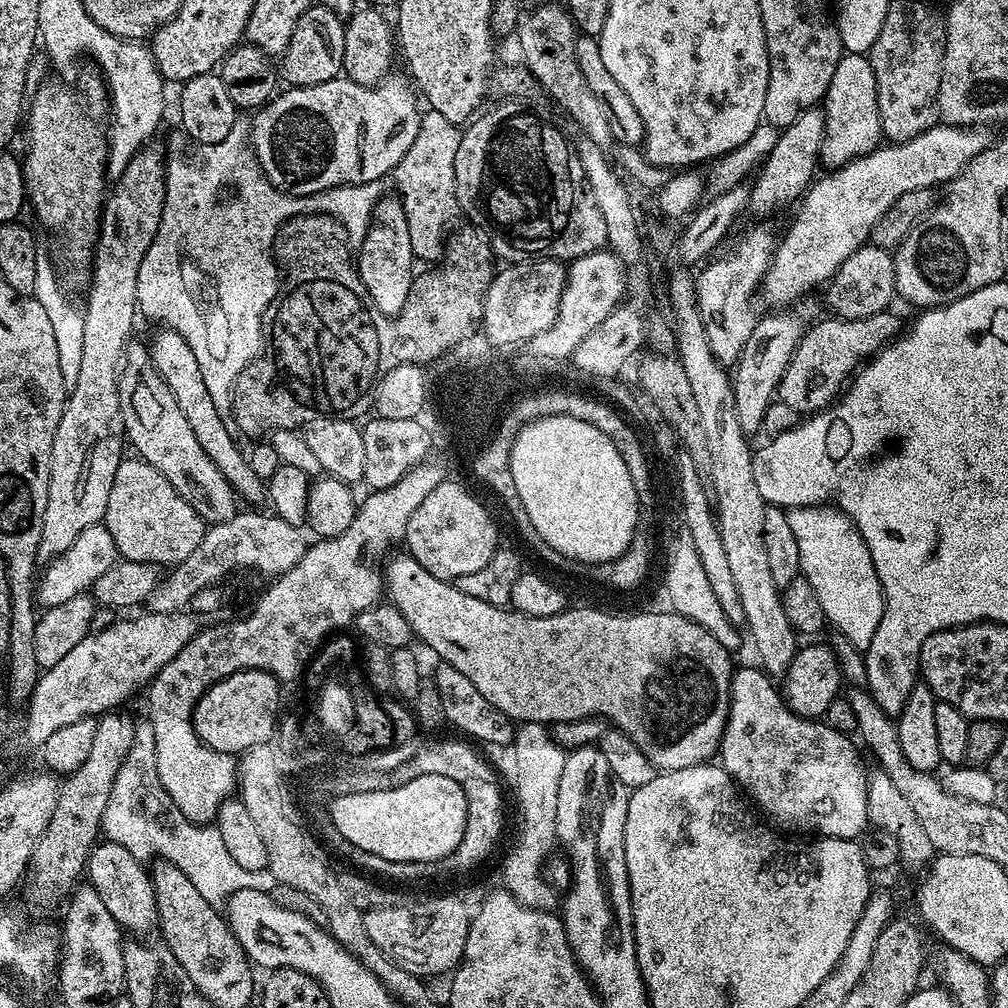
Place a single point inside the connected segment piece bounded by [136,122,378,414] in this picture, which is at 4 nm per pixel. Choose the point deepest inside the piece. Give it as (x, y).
(207, 275)

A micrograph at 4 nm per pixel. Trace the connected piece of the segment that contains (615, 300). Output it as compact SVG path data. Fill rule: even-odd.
M611 250L579 256L567 265L566 271L568 282L564 285L556 322L532 340L536 349L548 352L548 356L564 356L564 352L569 352L572 356L574 350L578 350L578 342L582 342L582 338L586 338L586 334L590 334L594 326L606 322L614 309L621 307L623 300L620 299L624 296L624 287L627 289L630 284L626 265Z

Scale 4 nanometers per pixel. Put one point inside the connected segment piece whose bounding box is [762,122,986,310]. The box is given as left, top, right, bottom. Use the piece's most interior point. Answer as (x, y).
(838, 213)

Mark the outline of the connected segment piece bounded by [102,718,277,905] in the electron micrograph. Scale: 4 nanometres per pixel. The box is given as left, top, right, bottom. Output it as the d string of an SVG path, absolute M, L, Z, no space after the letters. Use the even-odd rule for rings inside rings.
M144 718L136 729L136 740L128 747L122 766L114 778L114 786L110 790L110 802L106 802L106 814L102 832L107 839L126 846L138 857L159 858L168 860L194 886L198 886L198 894L210 903L219 905L227 901L238 890L262 890L271 893L277 883L269 868L262 870L245 870L234 862L222 842L222 834L218 834L215 826L201 826L192 823L174 806L170 794L162 786L156 773L156 755L154 754L154 730L152 723Z

